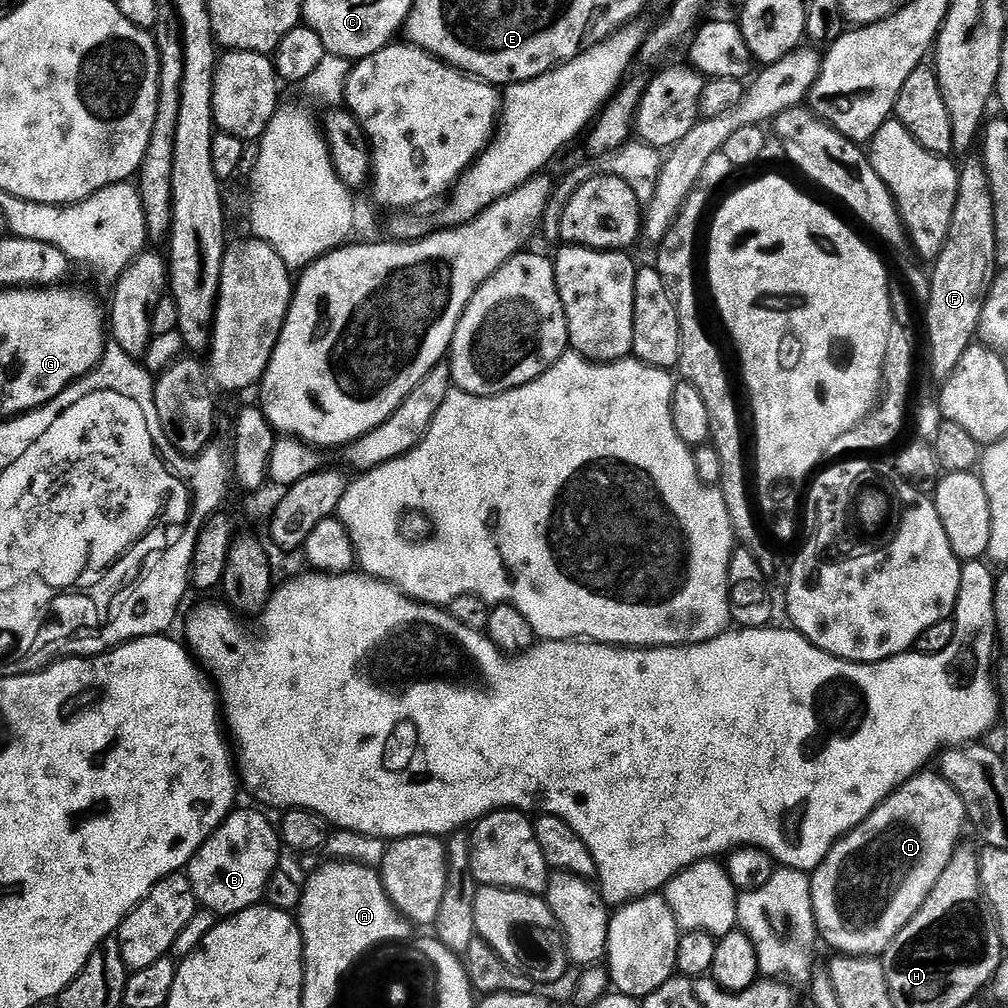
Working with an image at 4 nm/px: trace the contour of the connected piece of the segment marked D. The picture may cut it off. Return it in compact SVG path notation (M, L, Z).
M925 770L911 776L901 788L897 788L895 792L890 793L855 830L849 832L847 836L841 836L833 844L832 849L828 852L828 857L816 867L815 872L811 873L816 931L822 937L823 943L825 940L830 947L836 948L832 950L845 956L871 956L876 958L886 951L892 939L910 922L910 918L914 918L914 914L918 914L922 902L926 902L926 898L930 894L930 890L934 890L938 878L942 878L942 870L946 870L946 866L950 866L952 856L961 847L960 835L963 834L964 828L966 829L967 819L968 812L964 809L964 803L958 794L958 790L954 790L954 786L950 786L950 782L946 782L939 771Z

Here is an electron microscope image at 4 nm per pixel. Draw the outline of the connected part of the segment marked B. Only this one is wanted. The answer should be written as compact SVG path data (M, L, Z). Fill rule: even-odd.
M242 808L232 811L218 825L212 837L193 854L186 869L197 901L220 918L257 907L264 899L266 882L281 867L282 841L277 825L252 808Z

